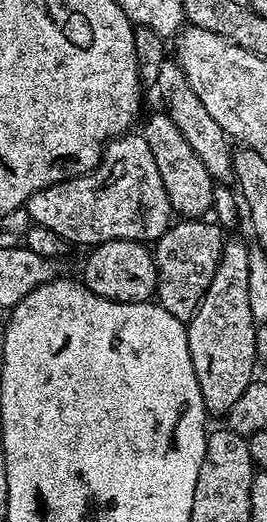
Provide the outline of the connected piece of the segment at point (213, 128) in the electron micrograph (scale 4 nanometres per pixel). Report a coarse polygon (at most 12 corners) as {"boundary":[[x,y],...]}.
{"boundary":[[178,61],[161,63],[162,108],[213,181],[234,186],[233,142]]}

